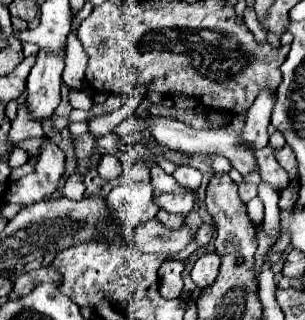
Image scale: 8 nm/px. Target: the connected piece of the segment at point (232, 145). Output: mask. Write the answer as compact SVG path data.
M238 112L234 114L232 122L228 128L218 128L218 130L196 130L192 126L186 126L184 122L176 120L176 118L158 118L150 124L150 134L158 140L158 144L166 146L166 148L172 148L172 150L180 150L180 152L186 152L186 154L220 154L220 156L226 156L232 166L240 172L240 174L246 174L250 170L256 170L256 158L252 156L252 152L246 152L246 146L242 146L242 128L244 128L244 120L246 120L246 112Z

